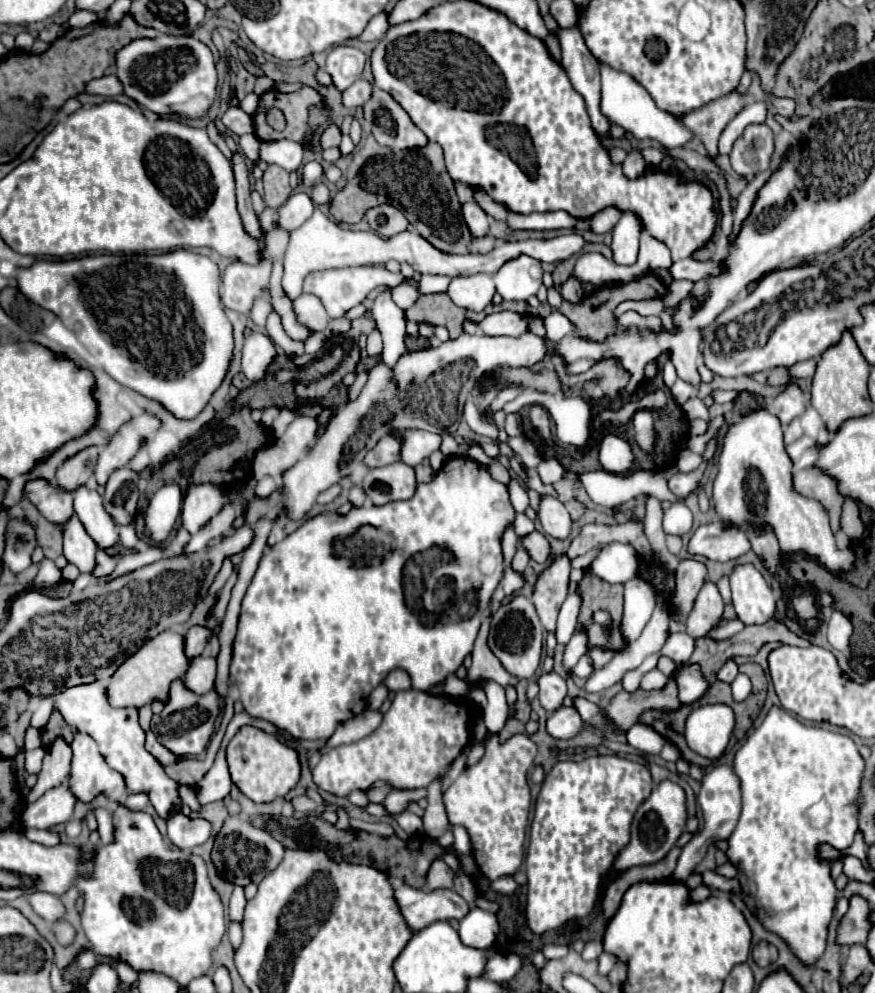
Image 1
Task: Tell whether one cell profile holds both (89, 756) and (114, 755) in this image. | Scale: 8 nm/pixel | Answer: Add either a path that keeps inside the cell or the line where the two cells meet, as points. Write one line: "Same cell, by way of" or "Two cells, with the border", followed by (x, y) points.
Two cells, with the border (74, 732), (84, 733), (92, 737), (93, 741), (98, 745), (99, 753), (107, 762), (107, 765), (114, 770)

